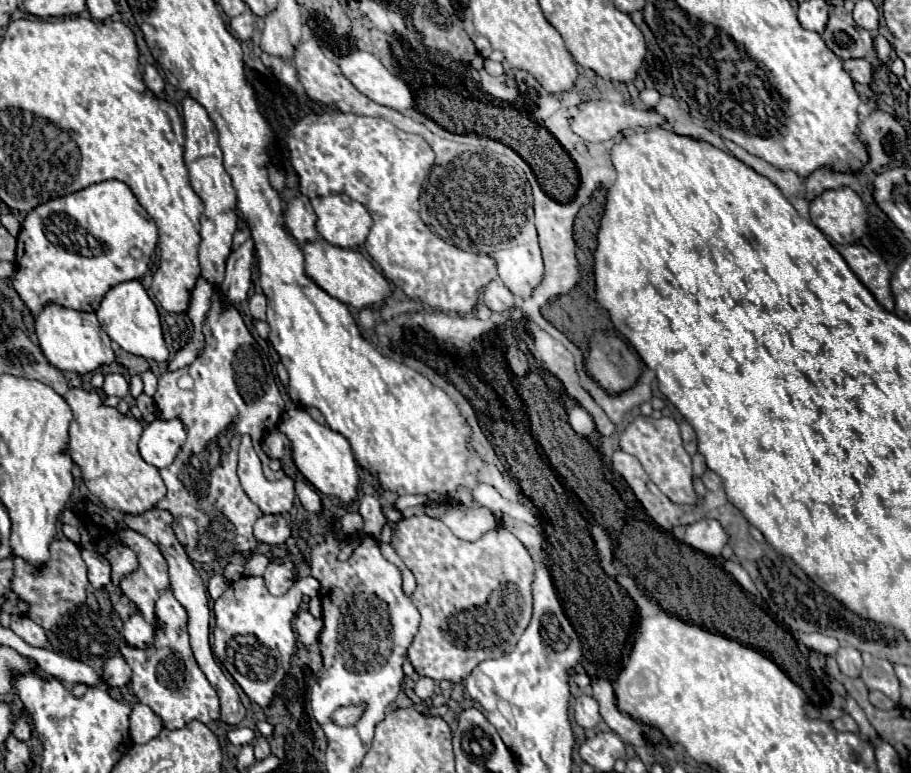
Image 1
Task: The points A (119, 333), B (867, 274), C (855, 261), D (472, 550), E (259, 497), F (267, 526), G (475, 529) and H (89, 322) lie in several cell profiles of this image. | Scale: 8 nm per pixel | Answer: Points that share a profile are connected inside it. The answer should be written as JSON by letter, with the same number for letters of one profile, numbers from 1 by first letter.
{"A":1,"B":2,"C":2,"D":3,"E":4,"F":5,"G":6,"H":7}

